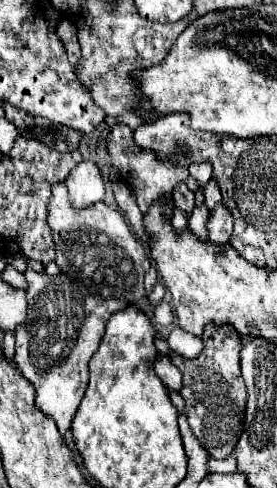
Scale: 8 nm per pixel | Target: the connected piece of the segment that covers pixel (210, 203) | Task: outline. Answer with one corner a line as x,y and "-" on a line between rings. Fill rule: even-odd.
210,179
204,187
204,204
209,211
222,202
219,185
214,179

